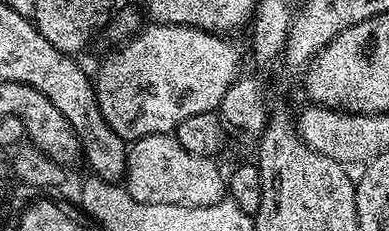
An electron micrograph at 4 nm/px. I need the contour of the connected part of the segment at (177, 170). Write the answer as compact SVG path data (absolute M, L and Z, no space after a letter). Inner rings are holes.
M159 132L143 136L128 149L126 191L140 204L201 208L221 203L226 196L226 176L212 160L215 159L211 155L183 148L175 135Z

